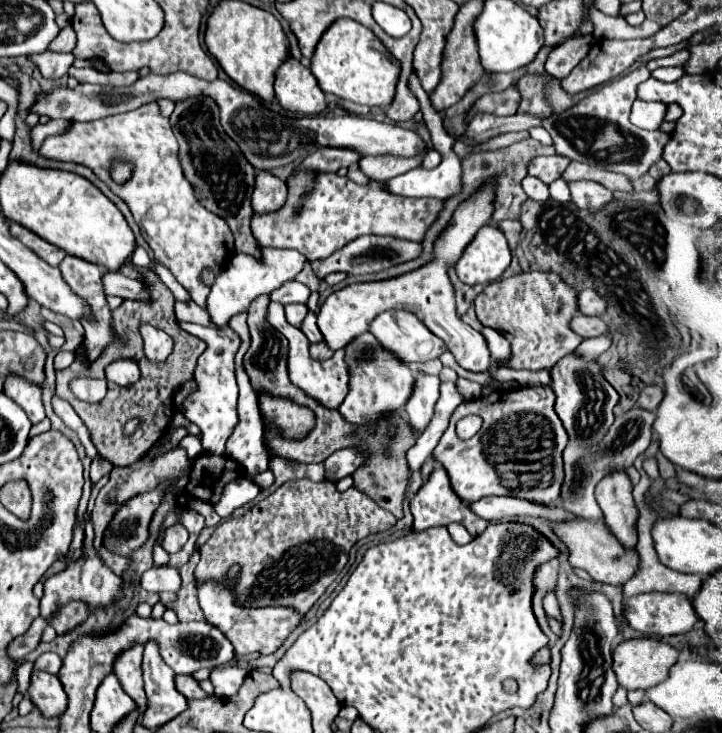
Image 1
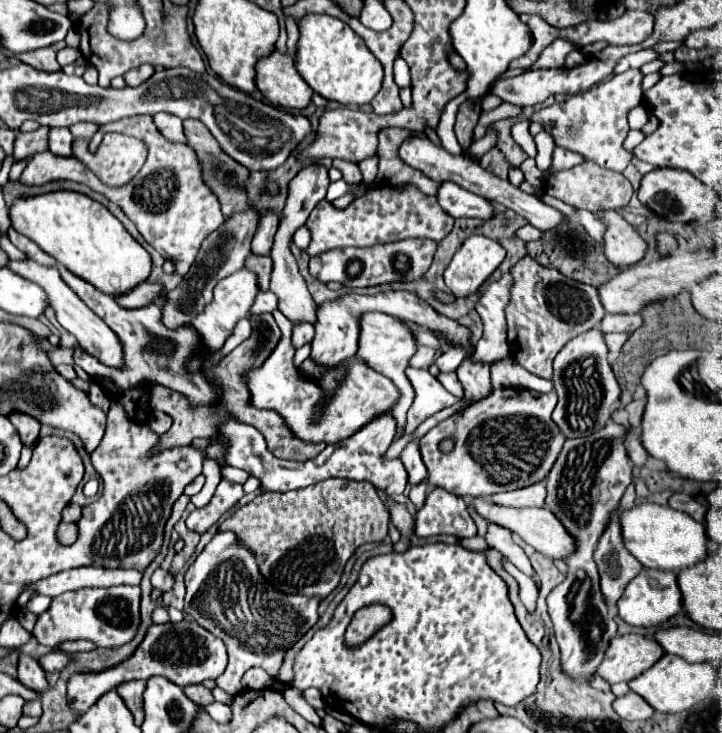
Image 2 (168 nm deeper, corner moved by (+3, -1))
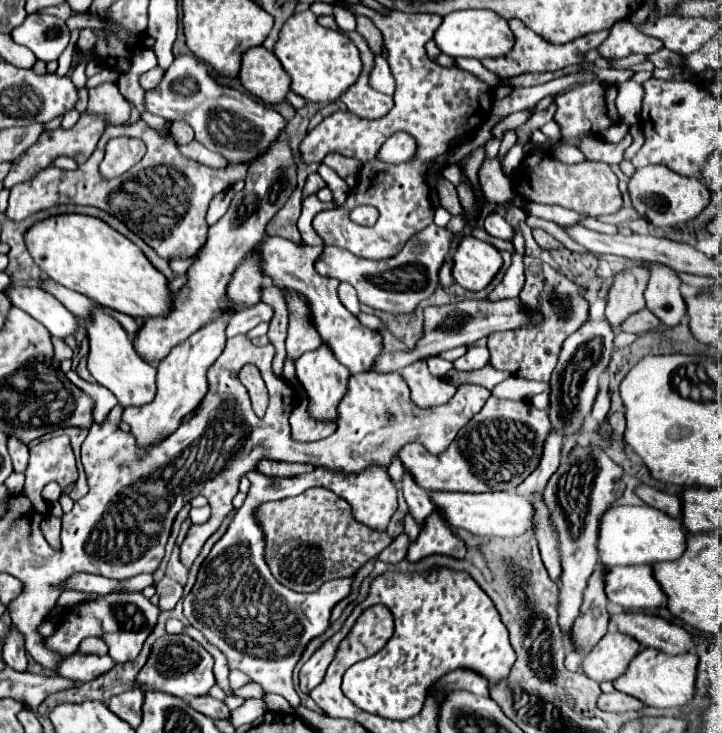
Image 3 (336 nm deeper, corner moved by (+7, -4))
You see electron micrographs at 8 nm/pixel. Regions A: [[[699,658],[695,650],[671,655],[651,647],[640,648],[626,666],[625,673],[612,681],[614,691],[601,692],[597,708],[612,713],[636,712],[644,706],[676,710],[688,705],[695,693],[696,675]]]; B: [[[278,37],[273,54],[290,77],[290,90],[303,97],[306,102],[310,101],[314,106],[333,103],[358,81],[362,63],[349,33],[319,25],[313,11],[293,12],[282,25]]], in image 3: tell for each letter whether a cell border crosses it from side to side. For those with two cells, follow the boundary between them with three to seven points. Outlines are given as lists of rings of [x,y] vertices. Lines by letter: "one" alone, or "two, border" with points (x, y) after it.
A: two, border (614, 690), (616, 689), (635, 696), (644, 705)
B: one

